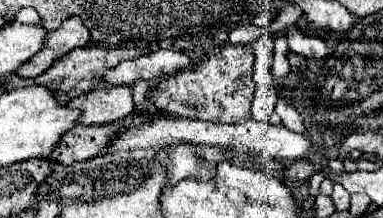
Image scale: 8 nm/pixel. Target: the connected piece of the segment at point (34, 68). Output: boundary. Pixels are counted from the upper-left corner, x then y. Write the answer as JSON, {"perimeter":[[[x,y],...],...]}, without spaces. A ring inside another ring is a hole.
{"perimeter":[[[68,18],[60,24],[58,30],[46,32],[44,46],[38,54],[34,54],[26,64],[16,68],[16,74],[22,78],[36,78],[46,72],[54,60],[62,58],[74,48],[84,48],[90,42],[90,32],[82,26],[78,18]]]}

